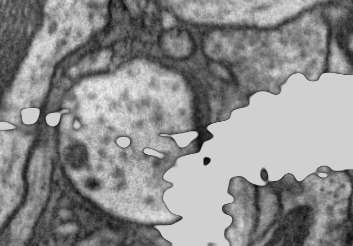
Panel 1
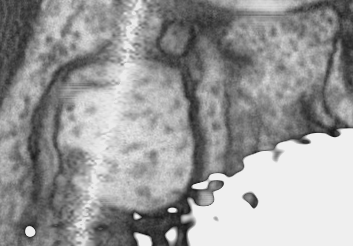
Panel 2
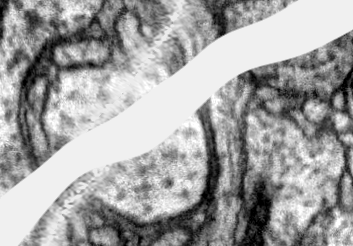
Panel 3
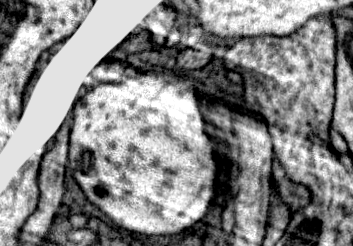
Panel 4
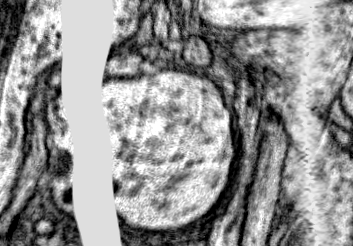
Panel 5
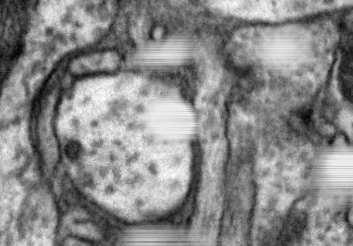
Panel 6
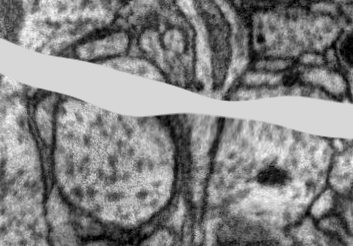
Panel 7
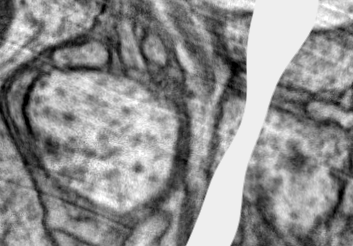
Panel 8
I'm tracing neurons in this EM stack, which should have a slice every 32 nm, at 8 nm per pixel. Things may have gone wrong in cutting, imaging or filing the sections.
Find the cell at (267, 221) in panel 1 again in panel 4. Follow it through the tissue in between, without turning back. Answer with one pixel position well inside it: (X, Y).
(279, 213)

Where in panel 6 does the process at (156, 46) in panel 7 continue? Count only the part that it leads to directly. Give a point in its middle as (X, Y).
(141, 27)

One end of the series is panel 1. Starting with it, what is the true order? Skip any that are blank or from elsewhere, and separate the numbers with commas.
1, 4, 5, 2, 6, 3, 8, 7

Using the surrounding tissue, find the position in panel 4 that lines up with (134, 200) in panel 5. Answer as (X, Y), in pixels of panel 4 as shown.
(128, 203)

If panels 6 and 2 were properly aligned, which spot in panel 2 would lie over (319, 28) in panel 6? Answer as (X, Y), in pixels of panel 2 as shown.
(320, 18)

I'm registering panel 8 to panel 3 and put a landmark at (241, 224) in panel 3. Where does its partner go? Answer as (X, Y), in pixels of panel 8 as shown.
(248, 222)

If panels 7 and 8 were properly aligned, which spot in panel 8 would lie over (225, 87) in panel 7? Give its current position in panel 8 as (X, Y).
(217, 94)

